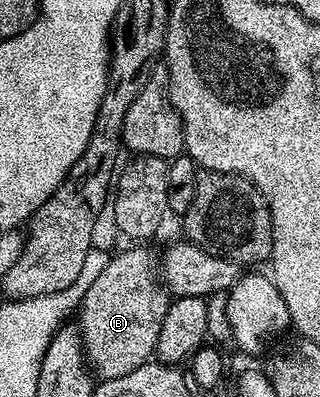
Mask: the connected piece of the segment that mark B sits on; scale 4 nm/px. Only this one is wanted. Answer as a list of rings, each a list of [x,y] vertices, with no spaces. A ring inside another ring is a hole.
[[[148,246],[128,247],[132,248],[118,253],[101,272],[95,273],[94,286],[86,290],[78,309],[84,355],[101,381],[122,378],[153,359],[162,318],[166,318],[170,303],[170,293],[158,279],[157,253],[155,256],[144,248]]]

